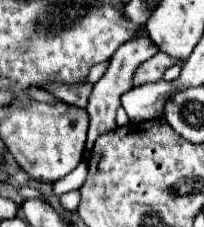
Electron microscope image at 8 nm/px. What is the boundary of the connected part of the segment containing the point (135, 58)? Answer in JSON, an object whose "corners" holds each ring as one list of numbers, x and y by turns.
{"corners":[[142,36,142,38,136,38,136,40,128,40,124,42,116,54,110,58,110,66,106,70,106,74,94,84,92,88,92,94,90,94,90,100,88,100,88,106,86,106,86,112,90,116,90,128,88,128,88,140,86,140,86,158,90,156,92,152,92,146,94,146,94,140,108,132,108,130,114,130,116,128,116,110,120,106,120,96,124,92,128,92,132,86,128,86,128,80,132,78,134,70,138,70,138,66,142,62,146,62,148,58,152,58,156,54,156,44,148,38,148,36]]}

